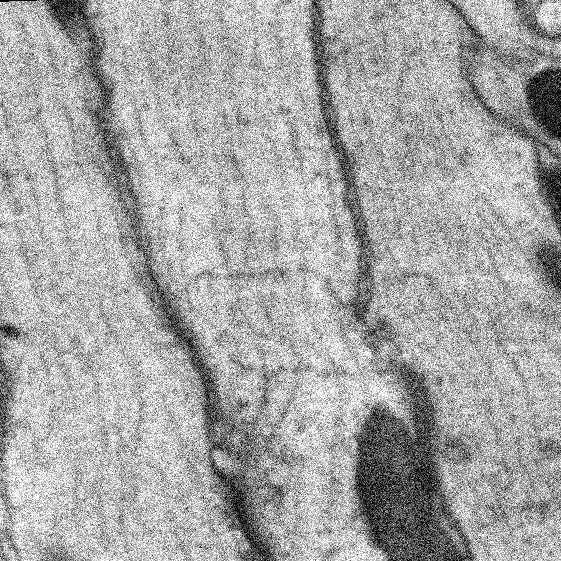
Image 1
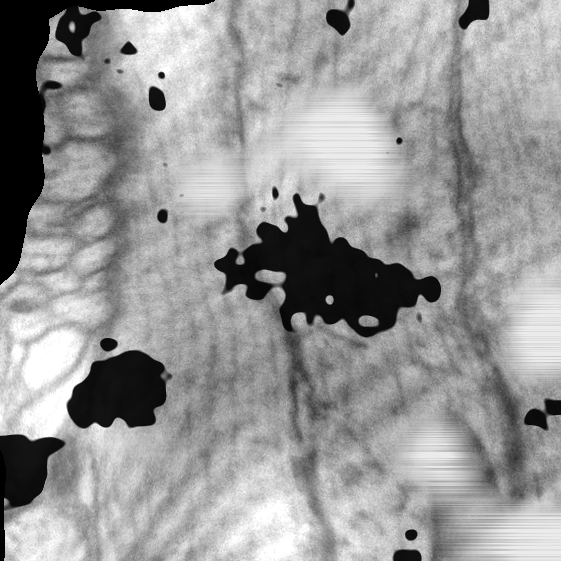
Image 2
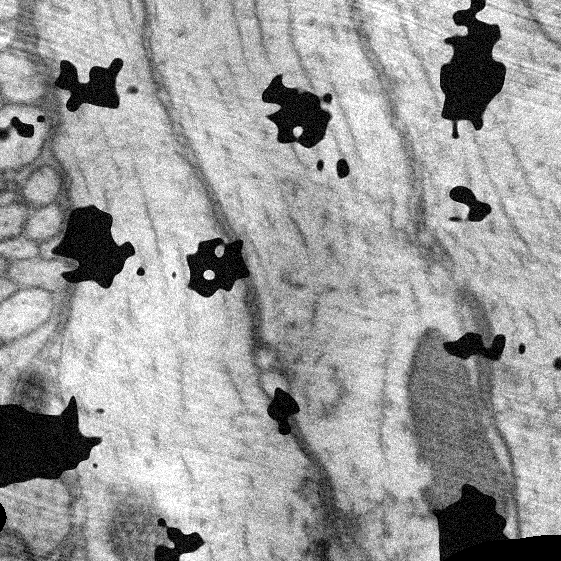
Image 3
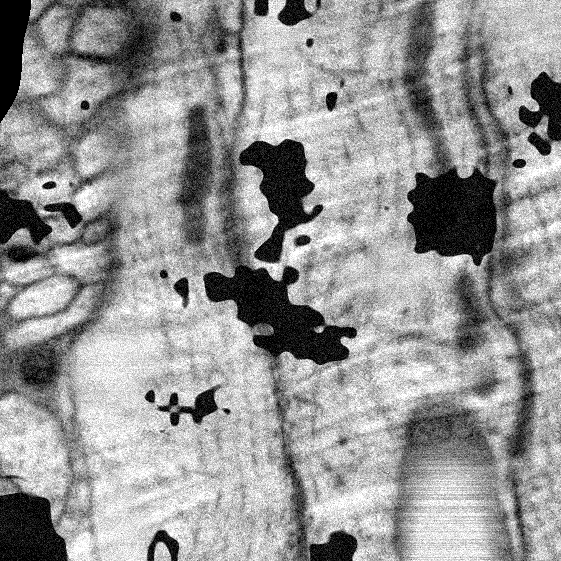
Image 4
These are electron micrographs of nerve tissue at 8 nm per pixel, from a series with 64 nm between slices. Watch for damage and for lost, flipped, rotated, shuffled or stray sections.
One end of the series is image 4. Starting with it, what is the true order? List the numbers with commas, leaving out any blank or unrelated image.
4, 2, 3, 1

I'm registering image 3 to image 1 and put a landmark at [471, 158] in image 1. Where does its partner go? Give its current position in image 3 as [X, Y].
[531, 89]

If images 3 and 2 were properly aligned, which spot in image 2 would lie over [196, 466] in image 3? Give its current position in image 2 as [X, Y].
[200, 505]

